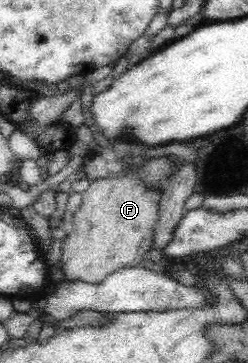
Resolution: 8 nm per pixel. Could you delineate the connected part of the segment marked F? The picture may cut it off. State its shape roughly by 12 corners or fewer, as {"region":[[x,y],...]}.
{"region":[[133,172],[91,181],[58,261],[100,285],[150,256],[161,196]]}

